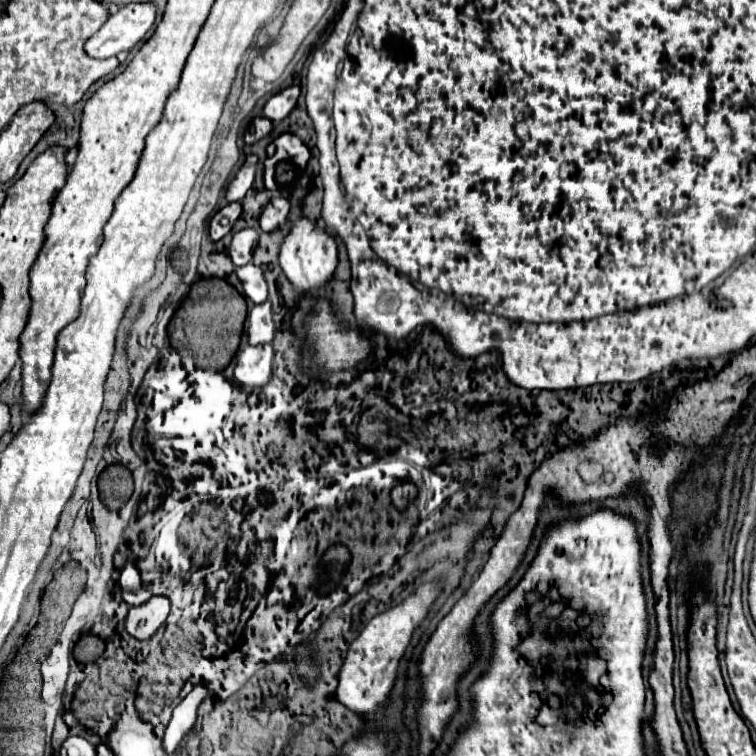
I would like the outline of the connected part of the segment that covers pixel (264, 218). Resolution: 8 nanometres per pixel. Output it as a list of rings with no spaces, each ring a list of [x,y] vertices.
[[[283,197],[281,199],[271,199],[269,205],[265,207],[263,215],[259,217],[261,229],[267,231],[267,233],[281,229],[287,223],[287,219],[289,219],[289,209],[291,207],[289,207],[287,199],[283,199]]]

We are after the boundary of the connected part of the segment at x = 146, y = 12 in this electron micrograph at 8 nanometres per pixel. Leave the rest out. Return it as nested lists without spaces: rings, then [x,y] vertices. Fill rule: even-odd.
[[[153,1],[147,3],[127,3],[119,7],[107,23],[85,43],[87,55],[97,59],[115,57],[121,51],[131,51],[153,27],[157,7]]]

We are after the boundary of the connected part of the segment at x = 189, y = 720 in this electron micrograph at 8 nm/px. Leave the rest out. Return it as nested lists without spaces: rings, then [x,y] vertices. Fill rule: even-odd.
[[[203,683],[195,685],[193,691],[173,709],[171,721],[165,729],[163,735],[163,749],[167,755],[175,755],[179,745],[183,743],[183,739],[189,735],[189,731],[193,731],[195,723],[197,723],[197,711],[201,707],[201,703],[207,699],[207,689]]]

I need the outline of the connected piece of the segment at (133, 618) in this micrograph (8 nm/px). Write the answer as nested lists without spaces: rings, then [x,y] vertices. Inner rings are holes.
[[[131,607],[131,611],[129,611],[131,615],[127,615],[127,623],[125,623],[125,627],[127,627],[127,631],[129,633],[133,633],[133,637],[135,639],[149,639],[159,627],[157,625],[163,625],[163,617],[159,615],[159,609],[151,609],[151,607]]]

